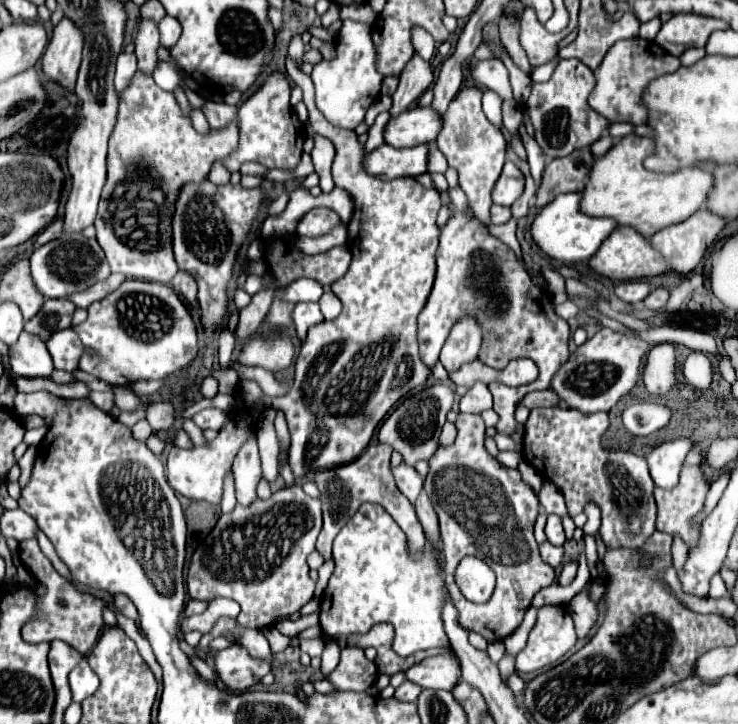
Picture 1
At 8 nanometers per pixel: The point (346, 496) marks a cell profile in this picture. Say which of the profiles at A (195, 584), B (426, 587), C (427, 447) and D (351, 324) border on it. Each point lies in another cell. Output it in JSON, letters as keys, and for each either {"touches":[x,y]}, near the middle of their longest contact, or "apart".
{"A":{"touches":[321,524]},"B":{"touches":[392,518]},"C":{"touches":[384,443]},"D":{"touches":[344,463]}}

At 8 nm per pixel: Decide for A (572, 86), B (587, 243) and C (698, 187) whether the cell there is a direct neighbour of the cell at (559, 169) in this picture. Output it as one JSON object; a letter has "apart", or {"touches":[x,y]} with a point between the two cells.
{"A":{"touches":[568,154]},"B":{"touches":[557,196]},"C":{"touches":[589,175]}}

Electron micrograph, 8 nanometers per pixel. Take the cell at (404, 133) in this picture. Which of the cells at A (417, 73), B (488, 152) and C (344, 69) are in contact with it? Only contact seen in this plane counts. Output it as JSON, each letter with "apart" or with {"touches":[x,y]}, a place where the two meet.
{"A":{"touches":[403,112]},"B":{"touches":[440,127]},"C":"apart"}

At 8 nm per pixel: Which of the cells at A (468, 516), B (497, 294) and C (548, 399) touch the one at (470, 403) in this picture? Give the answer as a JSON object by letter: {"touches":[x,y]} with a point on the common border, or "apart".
{"A":{"touches":[470,413]},"B":{"touches":[491,396]},"C":"apart"}

